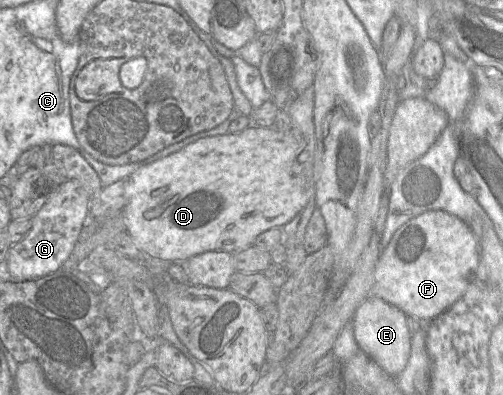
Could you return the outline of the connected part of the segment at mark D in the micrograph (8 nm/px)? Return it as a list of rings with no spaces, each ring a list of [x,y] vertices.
[[[248,126],[244,130],[223,135],[207,136],[189,143],[179,151],[167,155],[149,164],[143,165],[125,180],[126,205],[122,217],[127,233],[143,256],[166,261],[184,261],[209,251],[224,251],[235,254],[253,245],[258,235],[266,230],[282,228],[294,218],[306,203],[306,178],[298,157],[304,147],[300,131],[292,127],[289,131],[278,131],[272,127]]]

